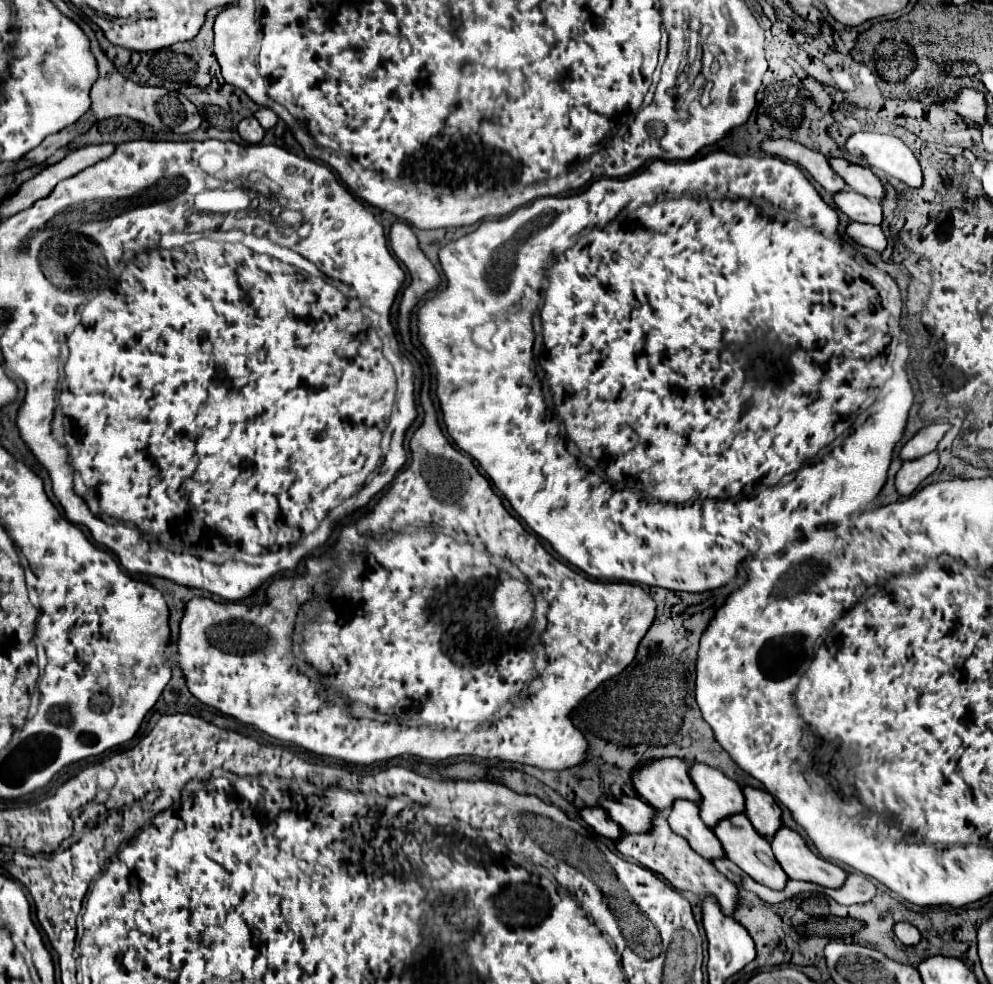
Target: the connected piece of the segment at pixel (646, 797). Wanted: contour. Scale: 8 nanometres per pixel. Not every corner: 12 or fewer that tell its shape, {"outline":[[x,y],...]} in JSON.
{"outline":[[681,759],[635,771],[637,795],[655,811],[677,799],[699,805]]}

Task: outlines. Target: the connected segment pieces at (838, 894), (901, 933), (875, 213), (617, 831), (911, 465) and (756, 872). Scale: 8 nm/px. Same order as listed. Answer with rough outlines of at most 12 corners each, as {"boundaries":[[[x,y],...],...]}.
{"boundaries":[[[851,873],[839,891],[827,889],[841,905],[871,901],[877,887]],[[897,923],[895,935],[905,945],[917,945],[921,931],[909,923]],[[855,191],[835,195],[851,221],[883,223],[883,207]],[[601,807],[583,809],[581,817],[599,835],[617,841],[623,829]],[[935,451],[905,461],[895,477],[897,493],[909,497],[937,469]],[[743,813],[713,829],[727,859],[783,891],[789,877]]]}

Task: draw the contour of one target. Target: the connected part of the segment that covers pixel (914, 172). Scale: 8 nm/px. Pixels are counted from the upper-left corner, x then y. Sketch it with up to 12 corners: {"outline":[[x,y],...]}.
{"outline":[[855,133],[851,155],[865,157],[909,187],[923,185],[915,155],[893,135]]}

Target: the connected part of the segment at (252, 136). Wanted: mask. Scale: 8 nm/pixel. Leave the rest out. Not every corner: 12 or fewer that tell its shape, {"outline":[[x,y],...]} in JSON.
{"outline":[[255,117],[239,123],[241,139],[261,143],[265,135]]}

